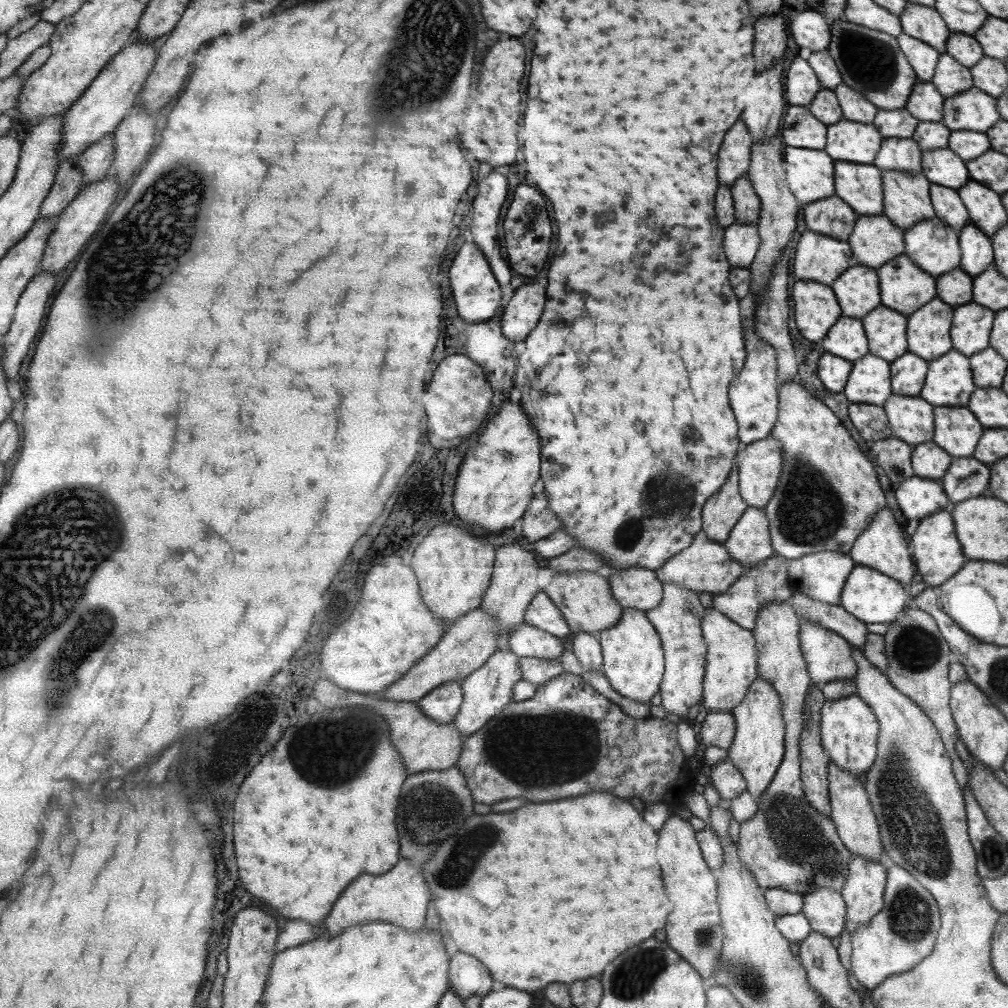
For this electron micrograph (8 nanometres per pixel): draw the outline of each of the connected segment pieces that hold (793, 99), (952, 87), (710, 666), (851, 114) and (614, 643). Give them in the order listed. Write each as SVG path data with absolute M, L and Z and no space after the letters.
M797 56L786 72L786 98L790 104L808 107L821 92L822 86L812 64Z
M948 53L941 55L932 82L945 98L974 87L972 71Z
M710 607L703 618L705 641L708 643L708 664L706 665L704 697L701 700L710 711L736 709L758 677L757 645L754 634L730 619L721 611Z
M842 83L837 86L836 95L844 111L844 118L870 124L876 120L879 107L874 106L874 103L871 103L860 91L855 91L853 87Z
M624 608L616 626L598 634L603 652L602 672L608 678L612 688L638 702L648 700L658 692L658 686L665 674L665 649L660 635L653 629L645 611Z

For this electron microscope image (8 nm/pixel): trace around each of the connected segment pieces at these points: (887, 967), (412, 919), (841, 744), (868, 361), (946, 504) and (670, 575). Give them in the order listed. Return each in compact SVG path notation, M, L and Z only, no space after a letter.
M887 865L884 908L868 926L858 929L852 936L852 974L868 991L894 974L909 973L925 961L936 948L940 936L941 911L937 899L910 874L905 867Z
M406 860L398 862L390 872L374 876L362 874L362 878L354 880L350 888L346 888L338 897L338 902L325 918L325 928L330 937L338 936L344 930L358 925L365 925L372 921L388 921L396 926L410 929L422 929L430 902L430 890L422 872L416 866L410 866Z
M858 694L826 700L821 712L821 742L829 761L842 770L848 770L858 776L868 773L876 759L876 742L878 742L878 721L873 709Z
M868 353L853 362L849 382L843 390L850 403L885 406L892 393L892 364L878 355Z
M914 475L908 480L898 483L894 490L897 504L908 521L924 519L930 515L942 512L942 510L953 511L953 504L941 481L933 479L918 478Z
M701 531L686 550L676 554L656 570L656 573L664 584L678 583L693 591L711 592L712 595L716 595L724 594L744 573L751 569L750 565L741 564L734 559L723 543L714 542L704 531Z

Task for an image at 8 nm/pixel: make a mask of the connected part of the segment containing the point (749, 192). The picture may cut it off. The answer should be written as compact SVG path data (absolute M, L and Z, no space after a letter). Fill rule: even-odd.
M748 176L740 177L731 187L735 220L743 225L756 225L761 218L761 197Z

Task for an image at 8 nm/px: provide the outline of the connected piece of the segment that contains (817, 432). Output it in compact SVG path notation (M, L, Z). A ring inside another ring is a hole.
M799 381L784 382L780 388L780 414L772 435L783 444L784 468L777 493L764 508L772 529L776 555L794 560L823 551L849 555L857 538L870 526L876 514L886 506L884 492L876 472L858 443L842 426L840 419L821 400L812 396Z

